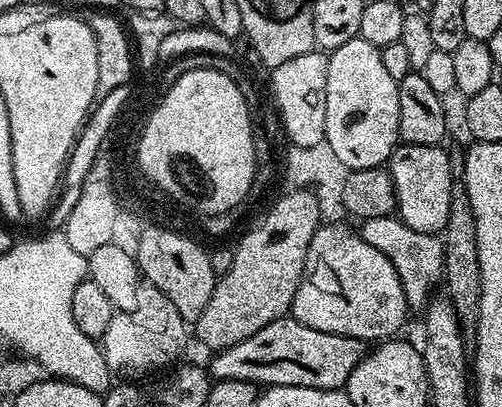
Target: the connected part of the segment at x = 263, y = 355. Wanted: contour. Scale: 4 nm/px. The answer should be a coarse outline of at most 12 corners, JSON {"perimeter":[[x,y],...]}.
{"perimeter":[[286,317],[216,352],[214,380],[340,391],[364,339]]}

